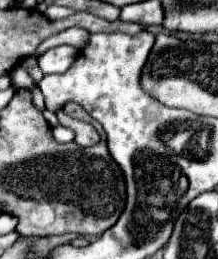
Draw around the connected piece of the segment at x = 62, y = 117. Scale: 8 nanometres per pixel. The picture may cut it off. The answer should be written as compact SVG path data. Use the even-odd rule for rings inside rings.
M58 112L56 116L58 116L58 120L60 120L62 126L74 130L74 134L76 134L74 142L76 142L78 146L94 146L94 144L100 140L100 136L98 136L98 132L94 130L94 126L90 126L90 124L86 124L86 122L80 122L80 120L74 120L74 118L70 118L70 116L64 114L64 112Z

